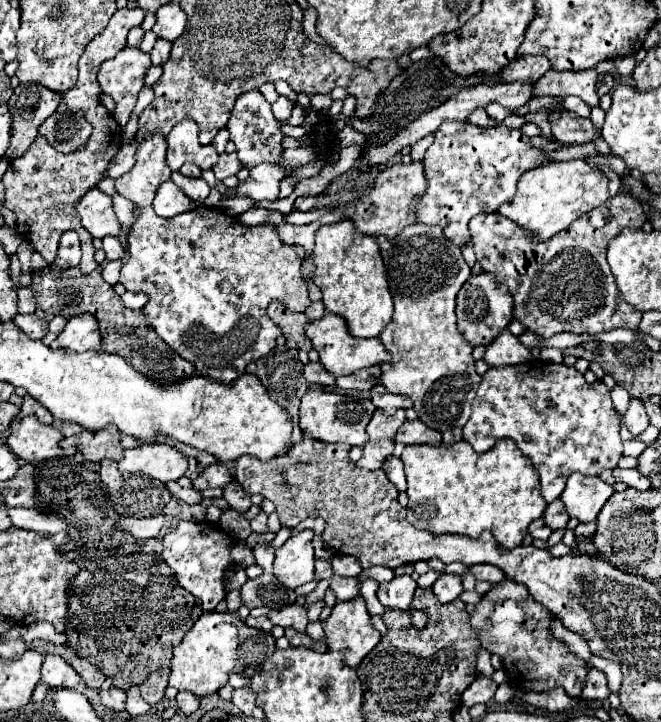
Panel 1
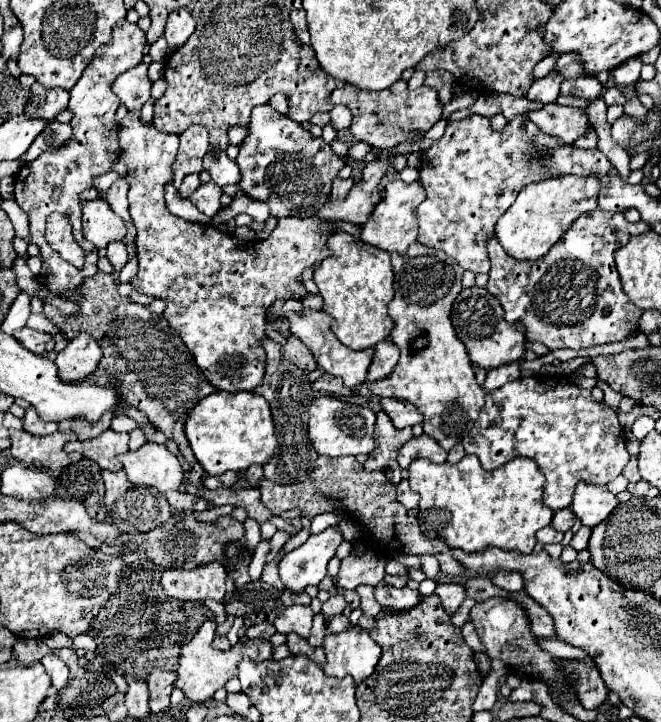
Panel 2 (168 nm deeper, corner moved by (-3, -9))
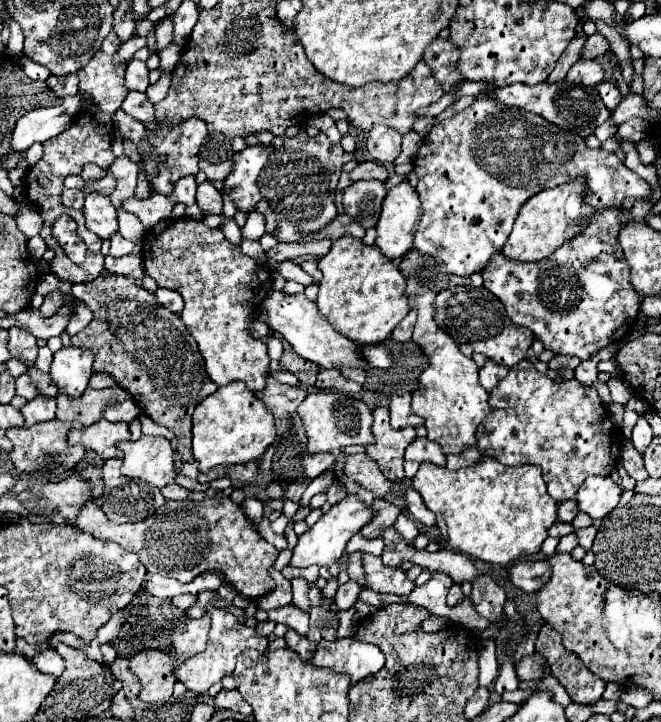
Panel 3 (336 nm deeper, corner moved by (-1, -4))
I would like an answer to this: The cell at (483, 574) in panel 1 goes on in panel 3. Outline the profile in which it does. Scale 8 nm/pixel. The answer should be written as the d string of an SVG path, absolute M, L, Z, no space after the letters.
M519 561L511 567L509 579L523 591L537 591L549 581L549 575L551 571L547 561Z

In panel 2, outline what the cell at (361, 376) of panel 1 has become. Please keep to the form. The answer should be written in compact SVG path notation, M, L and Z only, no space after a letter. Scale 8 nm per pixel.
M383 340L375 346L375 358L371 362L371 368L367 372L367 380L365 384L373 384L375 380L383 380L391 374L391 370L395 368L399 360L399 350L389 342L389 340Z

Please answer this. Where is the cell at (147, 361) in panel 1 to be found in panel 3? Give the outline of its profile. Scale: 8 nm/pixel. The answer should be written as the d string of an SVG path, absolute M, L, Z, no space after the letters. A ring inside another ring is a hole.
M103 271L95 281L74 284L73 295L85 301L85 305L91 309L93 323L79 335L71 337L71 343L93 351L93 371L111 375L135 399L149 419L167 427L177 437L181 443L181 447L177 447L181 459L193 461L191 415L205 397L217 391L217 385L209 379L197 343L185 329L181 317L161 307L155 301L155 295L139 287L137 281L132 282L125 276L113 275L109 271ZM129 296L133 296L131 309L123 305ZM115 301L119 301L119 307ZM127 313L133 313L133 321L123 317Z

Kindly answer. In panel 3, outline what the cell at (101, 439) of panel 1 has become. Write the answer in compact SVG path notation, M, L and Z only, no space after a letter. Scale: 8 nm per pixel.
M99 419L97 423L83 427L83 429L71 429L69 431L69 443L71 445L83 445L87 449L97 451L103 459L111 459L115 455L105 455L111 447L115 447L119 441L131 439L127 423L111 423L107 419Z

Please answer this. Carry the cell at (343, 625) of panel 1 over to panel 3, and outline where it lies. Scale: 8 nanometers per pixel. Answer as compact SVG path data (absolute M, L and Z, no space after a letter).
M355 637L321 641L311 663L315 667L325 667L335 673L347 673L351 683L375 675L385 665L385 655L379 647L371 643L357 641Z

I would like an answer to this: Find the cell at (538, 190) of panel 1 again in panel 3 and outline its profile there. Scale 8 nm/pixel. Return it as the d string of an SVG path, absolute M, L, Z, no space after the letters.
M579 177L571 183L563 183L533 195L521 207L519 217L515 219L515 227L501 253L515 261L541 261L547 259L557 247L561 247L569 239L581 235L585 223L589 223L589 215L595 215L595 209L583 201L585 187L585 179Z

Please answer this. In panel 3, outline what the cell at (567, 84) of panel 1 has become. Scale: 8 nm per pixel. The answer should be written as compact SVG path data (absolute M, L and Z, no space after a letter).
M591 59L577 61L567 73L567 81L577 83L577 85L585 85L585 87L593 87L603 81L603 69L597 61L591 61Z

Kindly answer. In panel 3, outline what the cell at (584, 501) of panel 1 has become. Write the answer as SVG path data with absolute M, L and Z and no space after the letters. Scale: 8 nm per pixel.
M589 477L577 491L579 511L591 519L603 519L617 507L619 495L621 487L615 485L611 477Z

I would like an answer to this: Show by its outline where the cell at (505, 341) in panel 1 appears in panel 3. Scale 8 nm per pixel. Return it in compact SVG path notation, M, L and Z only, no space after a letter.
M487 359L487 363L479 369L479 381L485 389L493 389L497 385L497 381L501 381L507 375L507 367L501 367L497 363L491 363L491 359Z

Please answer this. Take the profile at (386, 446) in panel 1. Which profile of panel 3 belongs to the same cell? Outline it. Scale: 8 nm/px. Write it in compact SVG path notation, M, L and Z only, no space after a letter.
M377 407L373 409L373 425L371 433L375 437L375 443L365 447L367 455L379 465L381 473L389 481L401 481L405 477L403 473L403 455L411 441L415 441L415 429L403 429L397 431L389 425L389 409Z

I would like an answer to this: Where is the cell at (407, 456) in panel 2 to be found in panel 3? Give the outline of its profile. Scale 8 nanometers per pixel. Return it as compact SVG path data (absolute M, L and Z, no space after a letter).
M417 437L417 439L407 447L405 459L407 459L407 461L419 461L419 463L431 461L431 463L435 463L435 465L439 465L439 467L445 465L445 455L443 455L443 451L441 451L431 439L427 439L427 437L421 437L421 439Z

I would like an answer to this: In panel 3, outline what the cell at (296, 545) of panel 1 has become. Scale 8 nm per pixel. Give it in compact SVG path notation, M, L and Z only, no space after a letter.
M345 495L337 505L333 505L327 513L321 515L321 519L299 537L297 547L293 549L293 559L291 565L293 567L309 567L309 565L319 565L319 567L329 567L331 563L335 563L343 551L345 545L349 543L349 539L359 533L367 523L371 523L373 519L373 509L371 505L365 505L357 495Z

